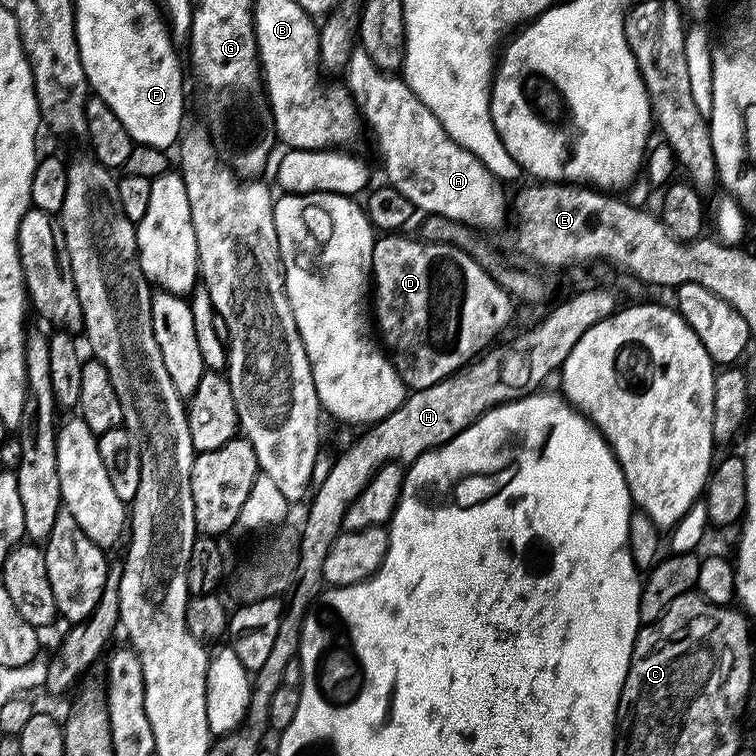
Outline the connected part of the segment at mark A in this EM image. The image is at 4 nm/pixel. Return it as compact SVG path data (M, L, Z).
M353 47L346 69L346 87L356 101L363 123L372 131L376 139L376 148L380 151L380 160L384 163L384 172L388 175L387 183L397 188L421 213L430 216L444 216L463 224L469 229L500 228L504 219L510 216L510 196L504 193L505 185L496 179L490 170L474 154L470 154L458 142L446 134L442 122L428 107L412 93L410 86L399 75L384 72L366 54L363 48Z

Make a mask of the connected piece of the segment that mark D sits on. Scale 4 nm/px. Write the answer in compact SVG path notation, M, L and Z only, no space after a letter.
M408 234L376 236L372 251L374 324L405 389L415 390L456 375L487 349L493 343L491 340L511 322L514 300L479 259L471 256L471 251L455 244L436 244L433 240L404 235Z

